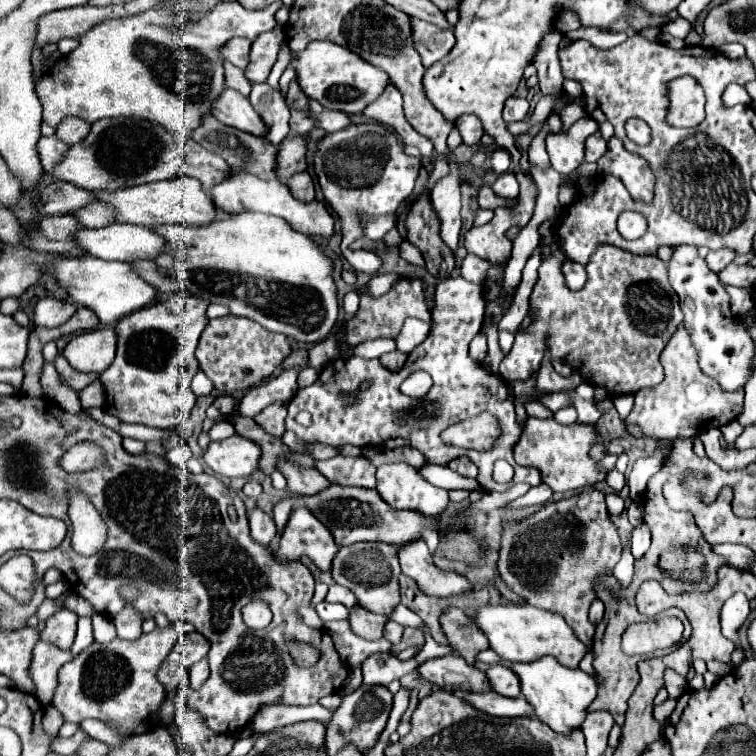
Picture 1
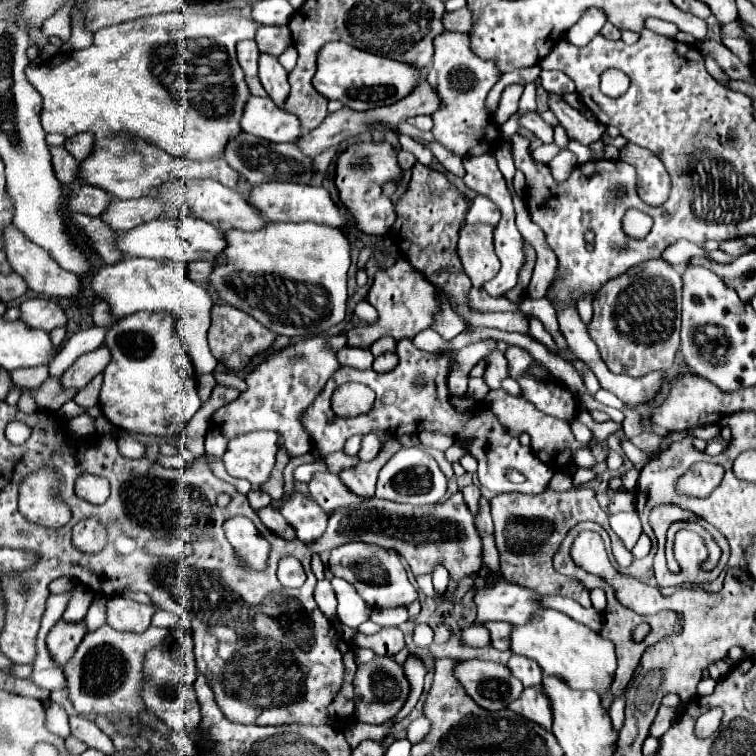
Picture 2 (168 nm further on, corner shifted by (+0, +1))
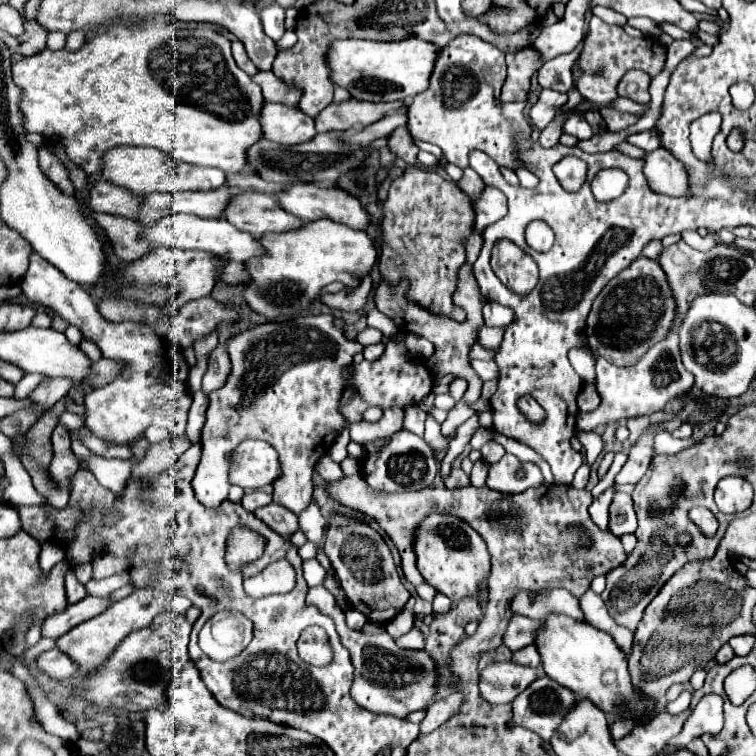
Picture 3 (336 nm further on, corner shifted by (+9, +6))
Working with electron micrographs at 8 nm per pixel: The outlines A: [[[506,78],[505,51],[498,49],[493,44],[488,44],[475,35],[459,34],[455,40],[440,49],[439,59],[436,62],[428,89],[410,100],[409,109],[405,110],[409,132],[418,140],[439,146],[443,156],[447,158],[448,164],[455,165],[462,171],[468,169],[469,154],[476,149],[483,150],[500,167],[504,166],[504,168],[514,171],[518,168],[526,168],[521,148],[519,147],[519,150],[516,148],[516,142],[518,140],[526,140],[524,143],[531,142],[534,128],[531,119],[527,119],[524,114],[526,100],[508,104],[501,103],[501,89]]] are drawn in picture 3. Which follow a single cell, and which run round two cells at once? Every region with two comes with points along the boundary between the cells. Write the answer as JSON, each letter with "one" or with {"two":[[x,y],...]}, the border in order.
{"A":"one"}

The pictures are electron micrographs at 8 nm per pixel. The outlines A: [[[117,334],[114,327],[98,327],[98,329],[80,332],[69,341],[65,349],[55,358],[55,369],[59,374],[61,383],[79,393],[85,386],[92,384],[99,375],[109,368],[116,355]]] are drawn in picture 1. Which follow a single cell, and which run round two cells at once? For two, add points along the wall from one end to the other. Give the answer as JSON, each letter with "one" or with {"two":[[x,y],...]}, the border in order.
{"A":{"two":[[61,352],[78,371],[93,372],[98,375]]}}

